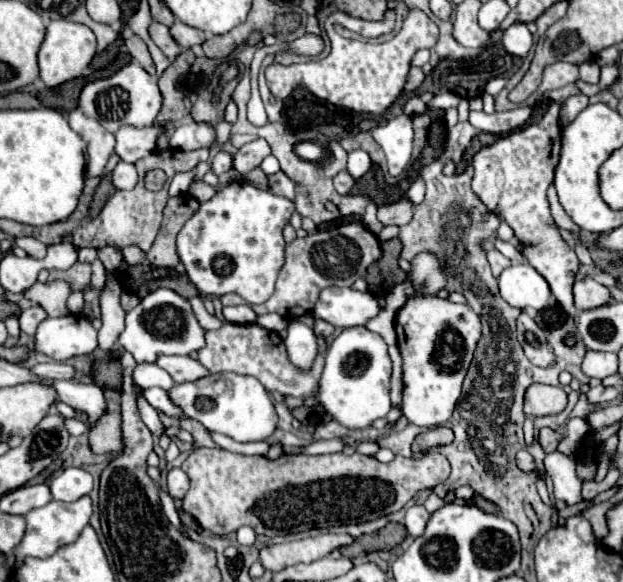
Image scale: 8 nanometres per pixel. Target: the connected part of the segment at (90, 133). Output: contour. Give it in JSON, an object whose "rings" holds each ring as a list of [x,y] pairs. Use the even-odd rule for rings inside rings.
{"rings":[[[79,108],[69,112],[69,126],[85,140],[87,144],[87,176],[101,176],[109,156],[113,154],[115,136],[107,132],[97,120],[87,118]]]}

